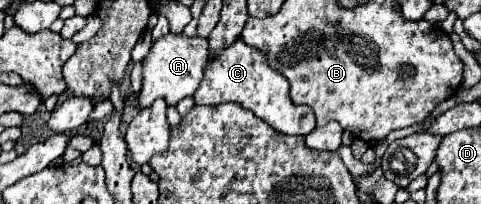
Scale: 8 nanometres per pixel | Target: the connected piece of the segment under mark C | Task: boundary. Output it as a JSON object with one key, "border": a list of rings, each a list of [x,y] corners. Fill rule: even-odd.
{"border":[[[242,38],[208,58],[200,88],[194,92],[194,100],[196,104],[236,102],[242,108],[254,112],[260,120],[268,122],[268,126],[272,126],[280,134],[306,136],[316,126],[312,110],[308,110],[308,106],[296,106],[288,98],[288,80],[280,72],[270,68],[262,50],[248,46]]]}

